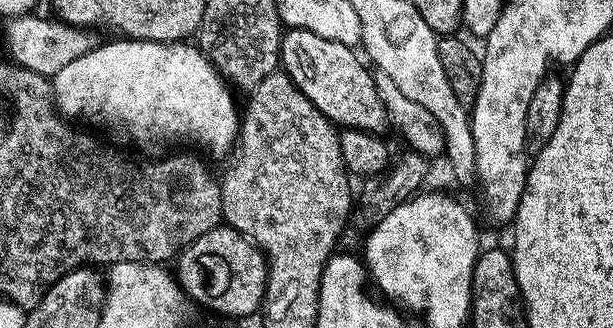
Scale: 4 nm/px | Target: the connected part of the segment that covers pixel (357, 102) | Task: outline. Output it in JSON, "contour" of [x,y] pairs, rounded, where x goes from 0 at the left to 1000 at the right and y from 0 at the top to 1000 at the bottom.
{"contour":[[[473,85],[460,104],[455,204],[491,274],[494,296],[551,390],[577,387],[622,405],[631,387],[628,323],[610,220],[589,195],[591,171],[582,162],[558,128],[538,125],[498,88]]]}

